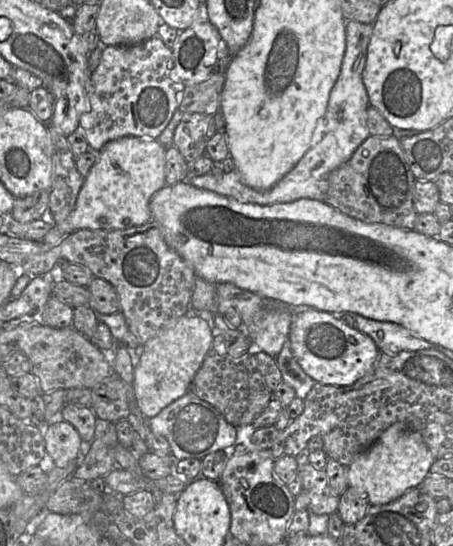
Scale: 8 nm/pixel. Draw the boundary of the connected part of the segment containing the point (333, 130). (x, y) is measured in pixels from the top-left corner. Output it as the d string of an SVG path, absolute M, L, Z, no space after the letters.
M346 20L345 52L339 76L333 86L325 114L319 119L313 133L311 146L295 167L269 190L256 190L243 183L234 169L222 176L211 172L197 177L187 178L191 185L234 198L241 203L262 206L290 203L298 199L312 199L324 202L328 183L327 175L346 163L357 148L370 136L367 128L367 109L370 106L366 89L362 81L367 48L370 42L373 24Z

